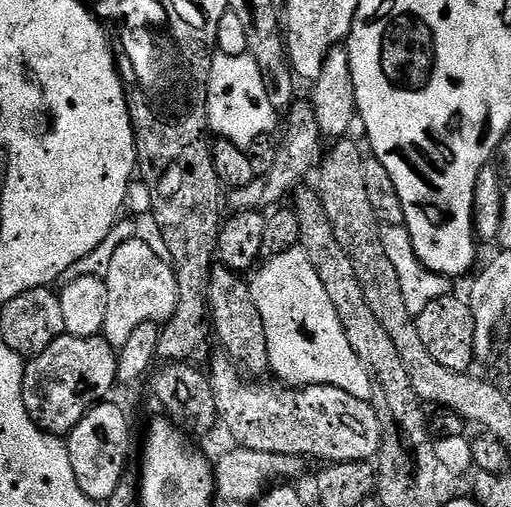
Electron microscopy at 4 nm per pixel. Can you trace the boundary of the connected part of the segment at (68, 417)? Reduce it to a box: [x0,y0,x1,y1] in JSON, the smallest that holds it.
[22,333,118,436]

